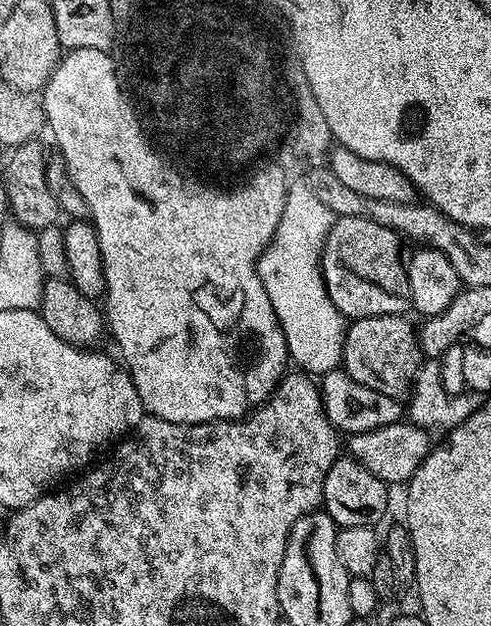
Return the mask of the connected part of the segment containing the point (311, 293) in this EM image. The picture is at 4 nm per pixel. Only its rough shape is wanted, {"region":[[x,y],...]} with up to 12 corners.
{"region":[[288,184],[259,278],[290,364],[343,364],[349,321],[321,264],[335,213]]}

